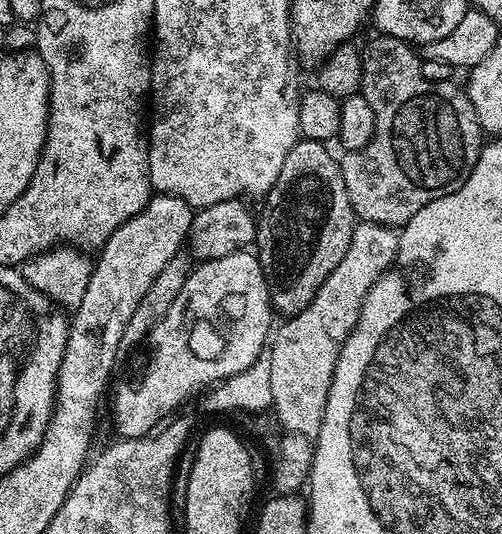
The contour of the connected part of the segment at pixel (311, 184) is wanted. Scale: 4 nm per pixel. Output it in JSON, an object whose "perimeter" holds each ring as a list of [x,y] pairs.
{"perimeter":[[[296,142],[286,156],[286,164],[282,164],[282,172],[278,172],[278,180],[263,199],[264,211],[258,214],[254,250],[266,276],[272,309],[277,315],[297,314],[312,303],[318,288],[322,288],[322,280],[342,264],[342,256],[346,256],[354,228],[358,225],[350,196],[346,196],[346,180],[342,180],[337,155],[332,155],[328,149],[322,142]]]}

